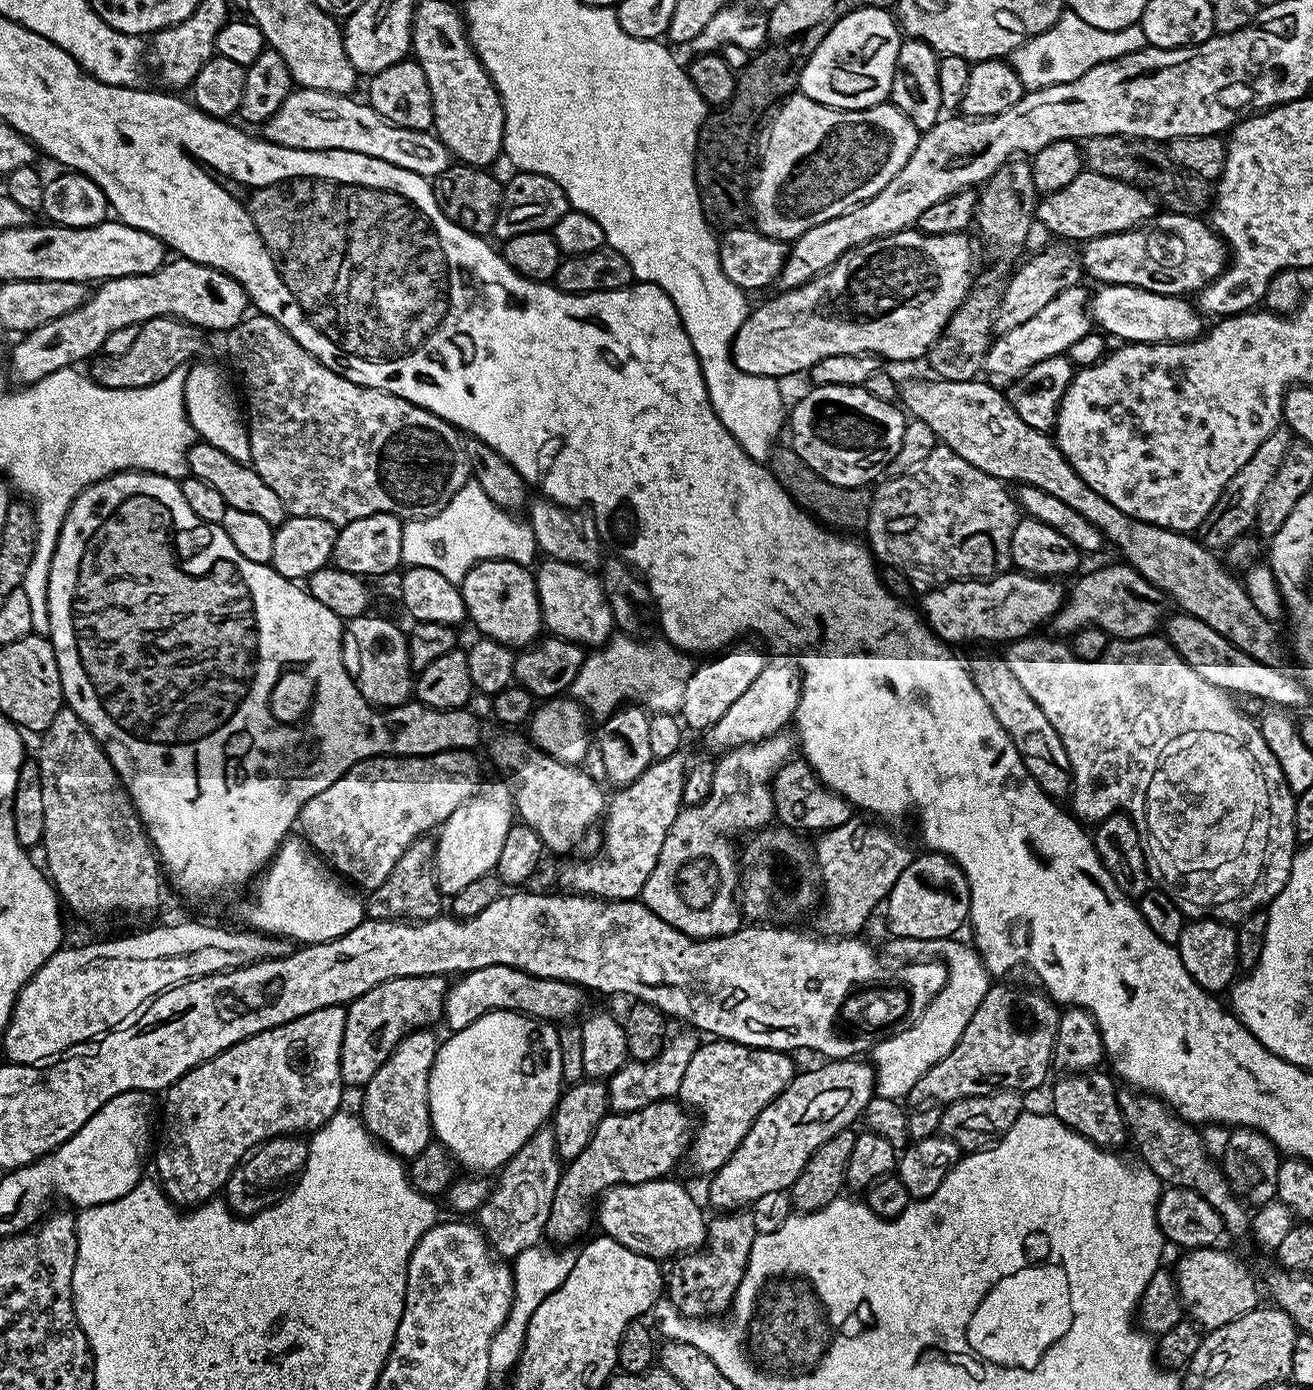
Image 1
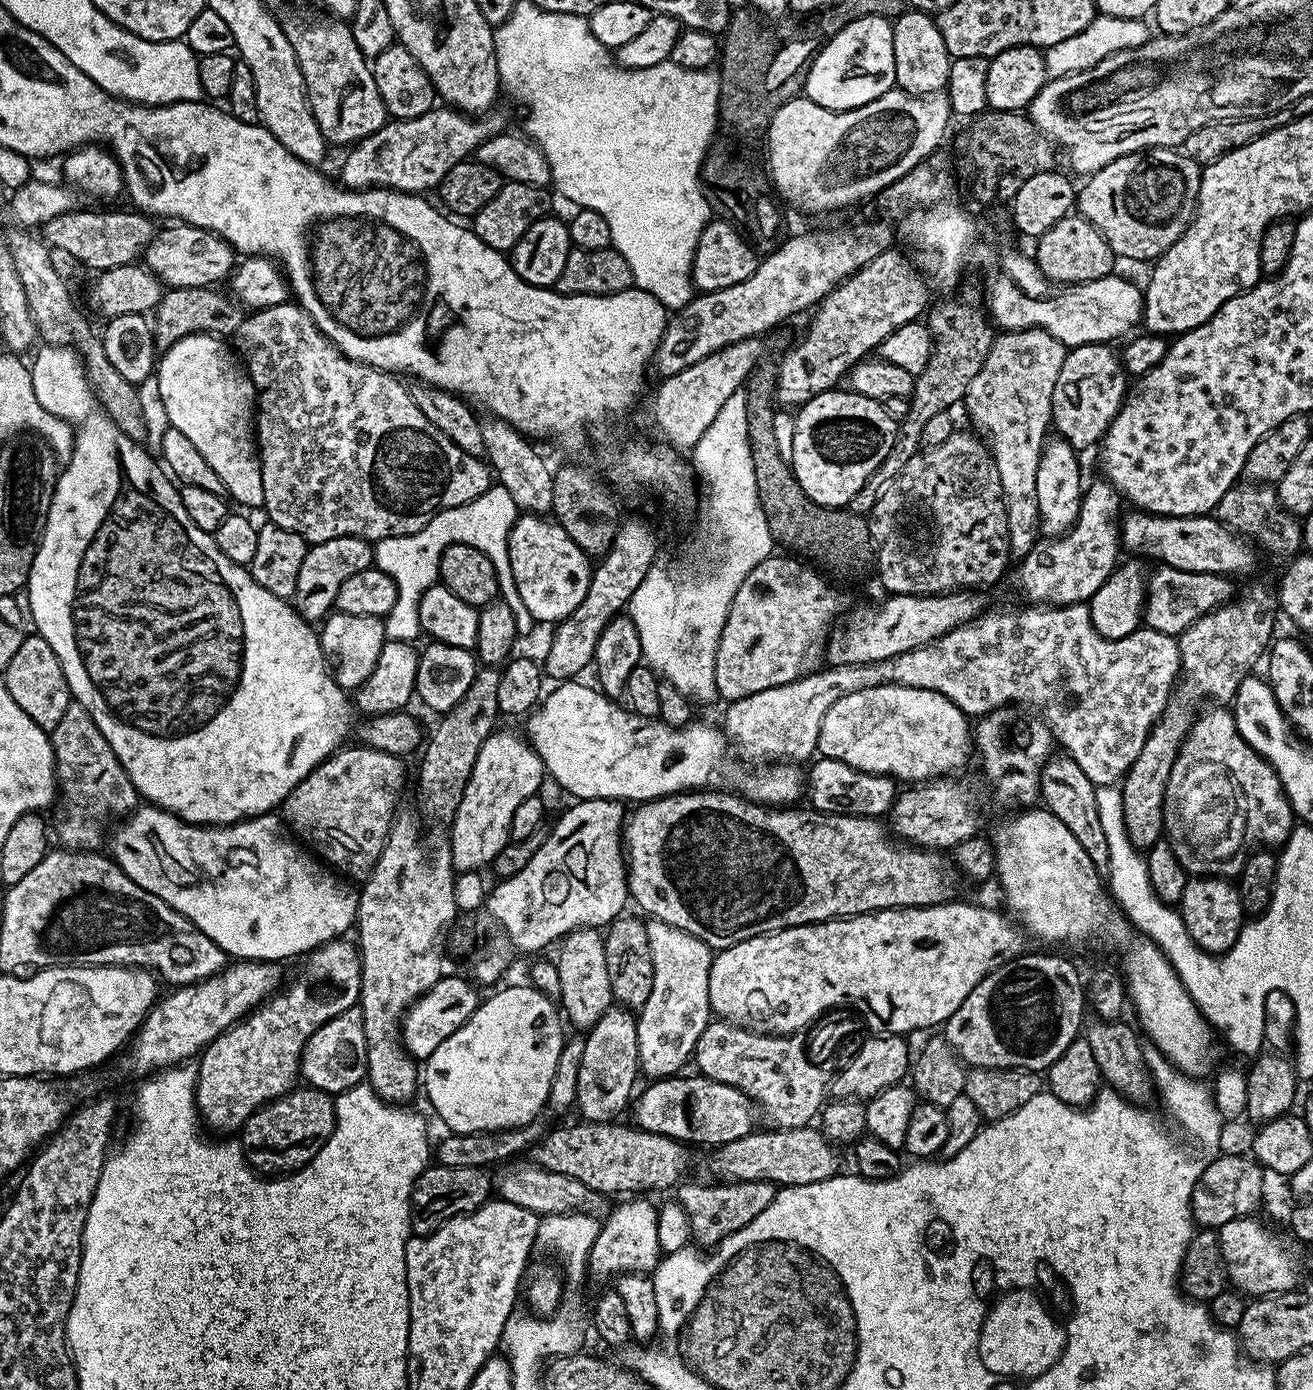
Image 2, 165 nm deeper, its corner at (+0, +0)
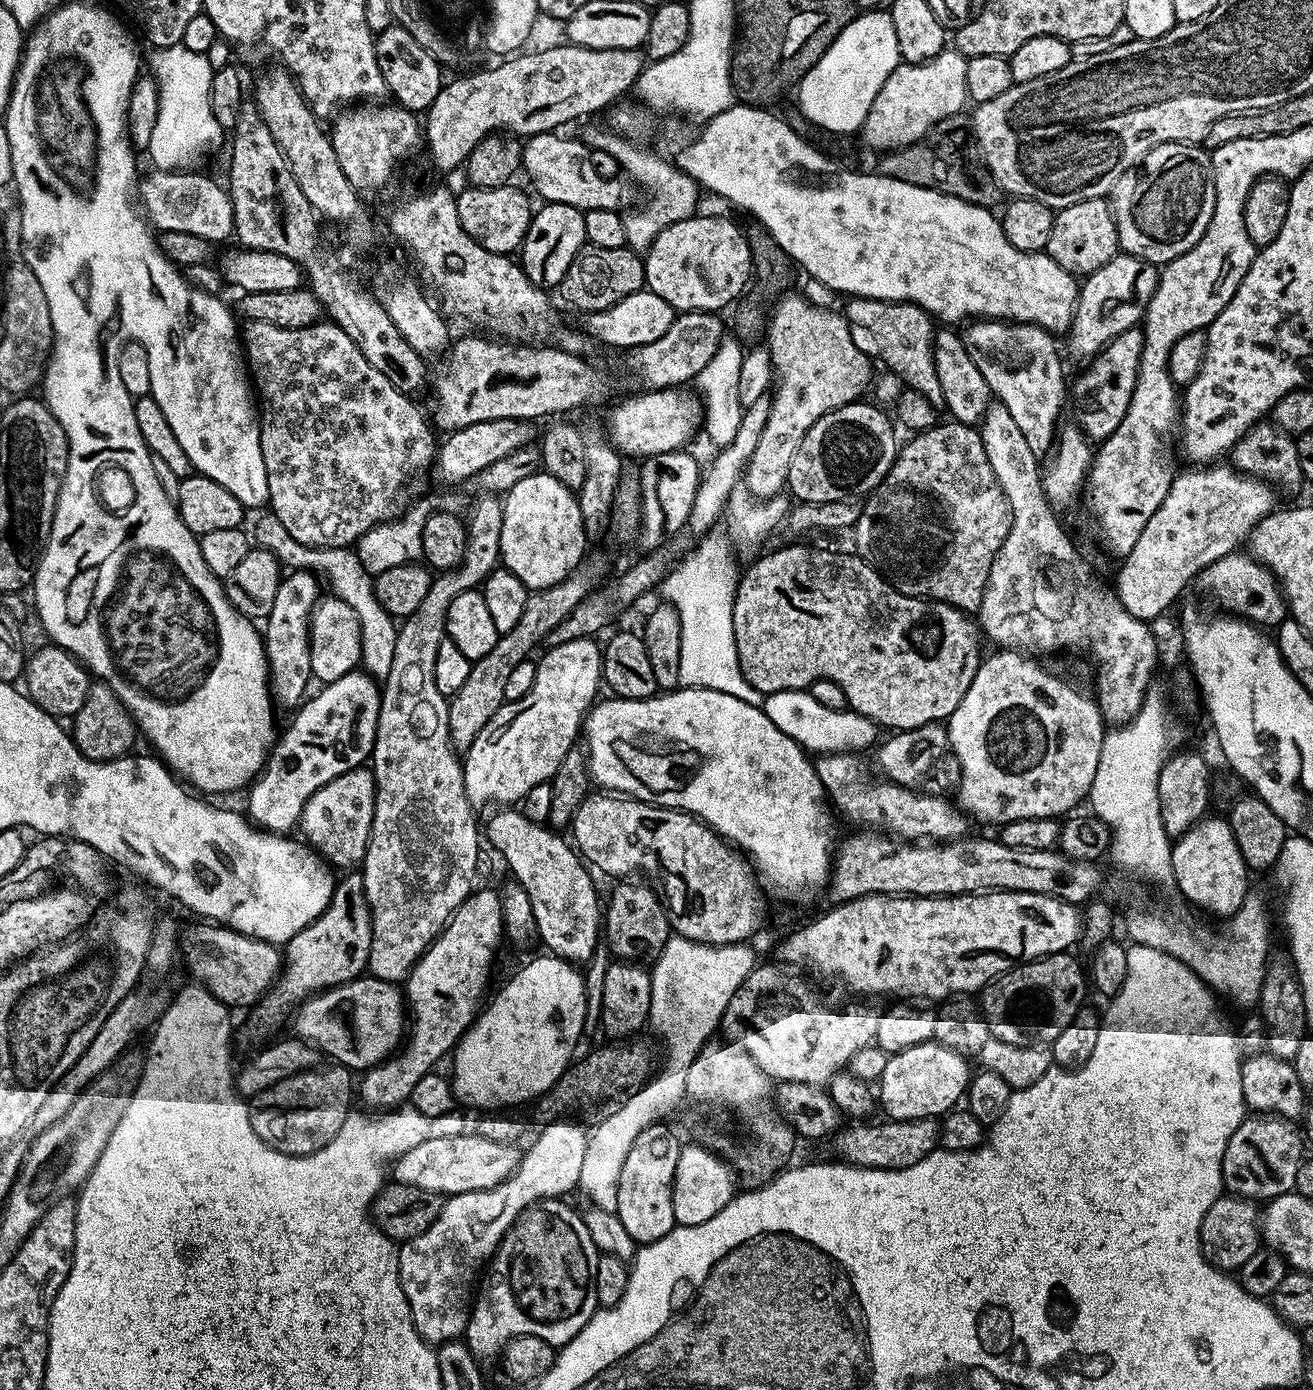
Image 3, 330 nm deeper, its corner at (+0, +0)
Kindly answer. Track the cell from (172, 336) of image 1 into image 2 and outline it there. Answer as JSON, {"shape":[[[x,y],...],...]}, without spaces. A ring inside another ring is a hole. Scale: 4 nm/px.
{"shape":[[[216,286],[168,288],[154,309],[155,347],[163,350],[182,338],[201,334],[220,338],[233,337],[246,314],[241,305],[238,305],[229,295],[224,296],[219,292],[220,290]]]}

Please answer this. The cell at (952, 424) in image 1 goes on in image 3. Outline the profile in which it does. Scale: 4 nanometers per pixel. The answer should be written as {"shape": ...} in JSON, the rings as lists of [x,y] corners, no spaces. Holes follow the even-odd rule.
{"shape":[[[784,294],[771,305],[770,315],[767,317],[766,347],[772,359],[774,373],[774,391],[770,399],[772,405],[762,426],[762,438],[758,438],[758,446],[754,446],[754,454],[750,454],[747,467],[742,473],[743,483],[747,491],[757,500],[768,500],[771,496],[781,495],[785,491],[790,462],[802,442],[802,438],[827,412],[841,408],[847,404],[857,403],[864,391],[869,391],[874,380],[873,361],[869,360],[850,338],[848,319],[839,311],[831,312],[828,308],[815,308],[808,304],[804,296],[790,296]]]}

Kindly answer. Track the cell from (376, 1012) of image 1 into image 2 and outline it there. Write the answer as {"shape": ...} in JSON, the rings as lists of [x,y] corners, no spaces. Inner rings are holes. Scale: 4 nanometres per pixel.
{"shape":[[[357,1006],[342,1010],[330,1022],[326,1022],[306,1042],[300,1055],[300,1076],[310,1088],[317,1088],[329,1094],[350,1090],[356,1084],[365,1083],[368,1074],[368,1043],[364,1029],[364,1015]]]}

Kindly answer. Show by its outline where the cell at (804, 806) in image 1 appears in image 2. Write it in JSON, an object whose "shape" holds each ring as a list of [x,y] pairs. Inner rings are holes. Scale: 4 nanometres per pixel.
{"shape":[[[829,756],[813,759],[810,767],[812,769],[806,772],[806,800],[808,796],[807,803],[815,811],[873,818],[884,818],[891,813],[892,804],[898,795],[898,784],[893,777],[875,776],[872,772],[863,772]]]}

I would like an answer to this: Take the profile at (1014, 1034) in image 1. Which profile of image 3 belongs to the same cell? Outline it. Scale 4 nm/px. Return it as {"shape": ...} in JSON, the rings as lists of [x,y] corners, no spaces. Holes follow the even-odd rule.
{"shape":[[[1071,951],[1055,952],[1027,962],[1021,962],[985,984],[978,996],[991,1039],[1010,1042],[1010,1046],[1050,1046],[1078,1014],[1085,1003],[1086,972],[1080,969]]]}

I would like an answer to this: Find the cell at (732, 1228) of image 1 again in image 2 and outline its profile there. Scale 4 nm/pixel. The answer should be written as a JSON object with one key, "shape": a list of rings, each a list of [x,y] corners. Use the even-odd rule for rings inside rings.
{"shape":[[[770,1182],[688,1183],[681,1183],[675,1189],[674,1195],[676,1195],[675,1199],[684,1207],[688,1215],[688,1225],[692,1231],[691,1239],[704,1250],[715,1248],[727,1236],[742,1230],[742,1226],[750,1226],[750,1222],[754,1222],[754,1218],[758,1218],[758,1214],[762,1214],[762,1210],[766,1210],[766,1206],[770,1206],[770,1202],[774,1202],[778,1191],[777,1185]]]}

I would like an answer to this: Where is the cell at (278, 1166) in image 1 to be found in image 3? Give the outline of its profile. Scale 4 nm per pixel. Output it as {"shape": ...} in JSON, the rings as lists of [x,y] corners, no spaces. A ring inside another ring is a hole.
{"shape":[[[332,1062],[329,1065],[329,1068],[317,1066],[309,1068],[307,1072],[294,1074],[290,1078],[282,1078],[274,1086],[262,1090],[262,1094],[251,1097],[252,1129],[266,1146],[287,1156],[309,1156],[311,1152],[329,1147],[345,1131],[349,1123],[348,1111],[352,1108],[352,1100],[354,1104],[354,1076],[342,1064]]]}

